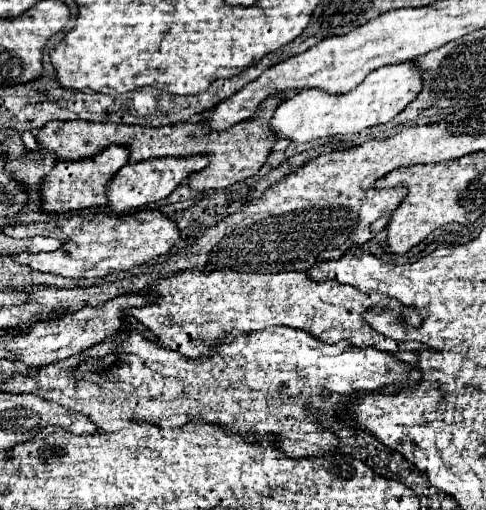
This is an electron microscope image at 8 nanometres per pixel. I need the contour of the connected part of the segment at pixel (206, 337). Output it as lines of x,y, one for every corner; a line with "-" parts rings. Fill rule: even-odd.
184,270
176,276
158,280
150,288
150,294
152,292
158,294
154,304
132,308
128,314
150,328
164,346
180,352
186,358
202,358
210,350
218,350
222,338
226,338
226,334
234,328
254,332
264,330
266,326
290,326
308,330
324,342
346,338
354,346
366,348
372,346
372,340
378,338
378,332
362,318
366,310
382,314
390,308
390,312
402,316
402,322
408,328
418,328
422,322
418,310
410,306
394,304
366,308
364,304
358,304
356,288
334,280
316,282
302,272
244,274
232,270
216,270
206,274
202,270

